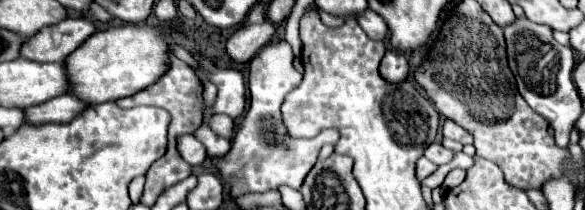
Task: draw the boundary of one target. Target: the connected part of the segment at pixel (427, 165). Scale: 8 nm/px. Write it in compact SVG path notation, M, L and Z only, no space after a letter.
M424 156L416 162L416 178L418 178L418 180L424 180L424 178L430 176L434 170L436 170L436 166L434 166L430 160L426 160Z

